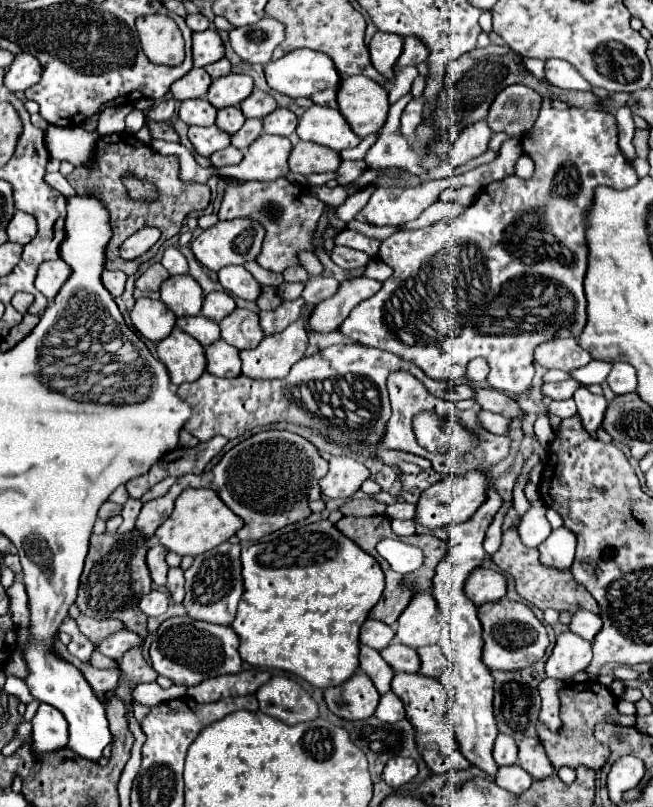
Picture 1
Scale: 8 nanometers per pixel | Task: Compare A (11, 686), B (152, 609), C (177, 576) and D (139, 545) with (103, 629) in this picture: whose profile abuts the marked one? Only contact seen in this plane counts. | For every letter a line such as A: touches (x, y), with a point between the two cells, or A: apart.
A: apart
B: apart
C: apart
D: touches (104, 618)

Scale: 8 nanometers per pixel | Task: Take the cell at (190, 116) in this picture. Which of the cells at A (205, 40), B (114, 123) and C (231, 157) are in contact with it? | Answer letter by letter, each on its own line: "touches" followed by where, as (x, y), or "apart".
A: apart
B: apart
C: apart

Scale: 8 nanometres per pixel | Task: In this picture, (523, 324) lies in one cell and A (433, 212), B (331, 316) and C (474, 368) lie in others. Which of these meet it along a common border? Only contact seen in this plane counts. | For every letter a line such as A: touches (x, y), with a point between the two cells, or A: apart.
A: touches (434, 222)
B: touches (357, 304)
C: touches (487, 364)

